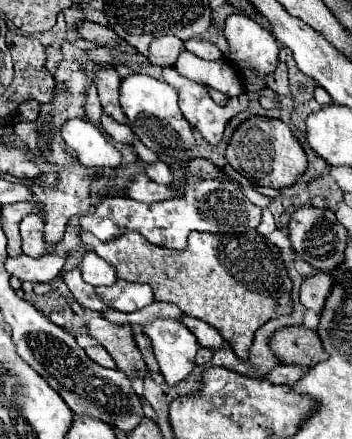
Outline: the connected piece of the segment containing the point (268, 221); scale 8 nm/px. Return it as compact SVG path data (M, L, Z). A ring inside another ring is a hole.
M268 207L262 208L262 220L256 230L266 238L276 230L275 219Z

